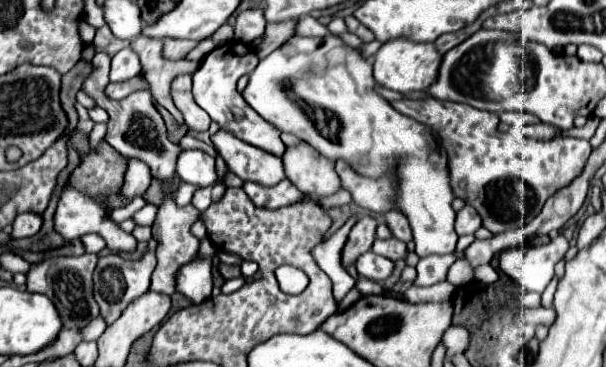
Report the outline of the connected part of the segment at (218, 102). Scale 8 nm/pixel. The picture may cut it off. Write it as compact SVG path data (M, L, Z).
M228 41L220 47L216 47L198 67L198 71L194 73L194 87L192 87L192 93L194 93L194 99L196 103L210 115L212 121L220 123L224 129L232 131L238 139L250 143L250 145L256 145L272 155L282 155L284 153L284 143L280 139L280 131L266 123L244 99L242 95L238 93L236 89L236 83L242 75L248 75L250 71L254 71L254 67L258 65L258 55L252 47L240 43L240 41Z

